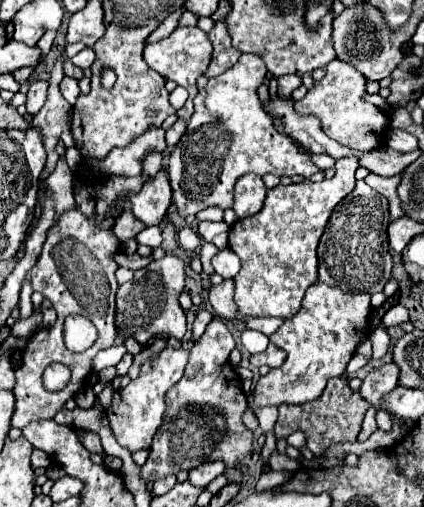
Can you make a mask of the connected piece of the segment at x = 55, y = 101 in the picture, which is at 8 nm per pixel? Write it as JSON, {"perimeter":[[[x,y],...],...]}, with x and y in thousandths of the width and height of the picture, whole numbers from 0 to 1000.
{"perimeter":[[[146,112],[132,120],[123,144],[118,144],[118,172],[113,172],[113,195],[104,203],[104,211],[94,215],[94,223],[75,235],[75,250],[90,250],[104,266],[104,286],[108,286],[108,302],[113,302],[113,318],[108,318],[108,333],[99,341],[99,361],[104,353],[123,341],[123,333],[132,329],[137,318],[137,302],[132,302],[132,278],[142,270],[142,262],[151,254],[165,250],[170,239],[170,211],[160,207],[160,199],[146,191],[142,183],[142,160],[151,156],[151,132],[146,132]]]}

